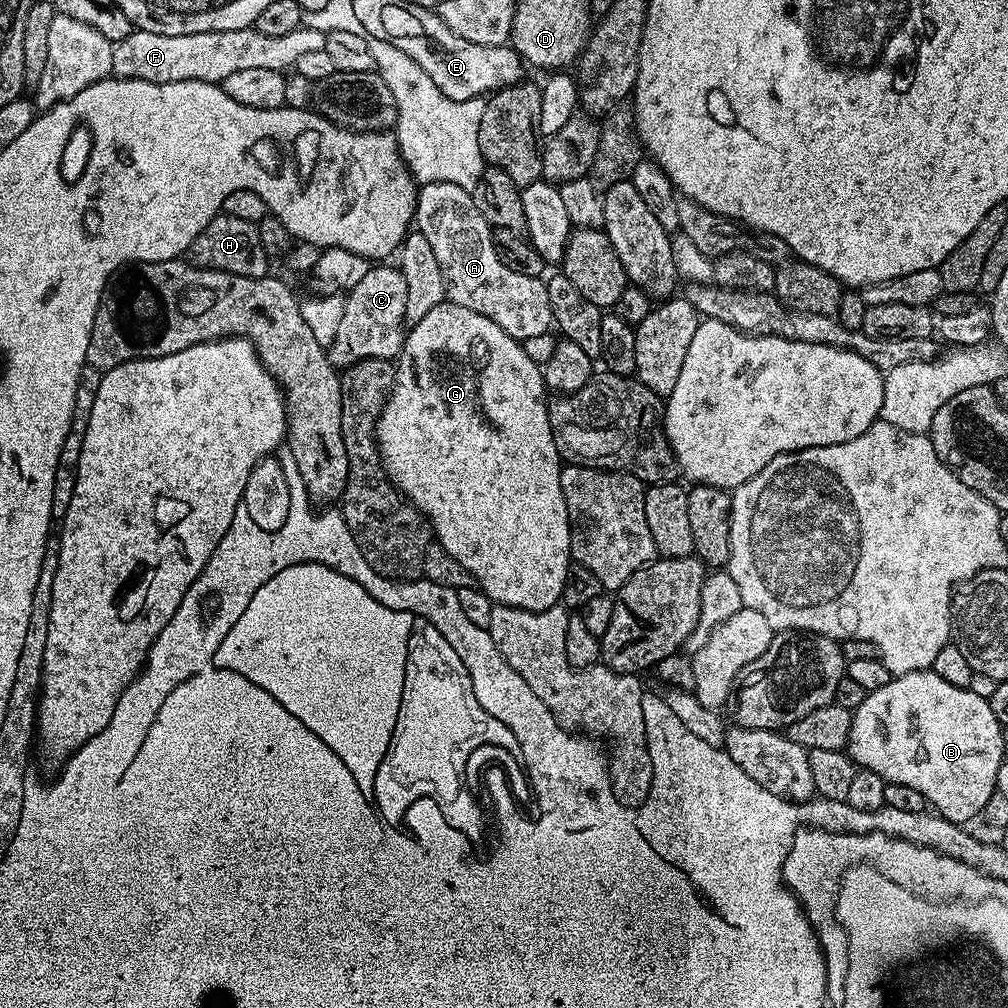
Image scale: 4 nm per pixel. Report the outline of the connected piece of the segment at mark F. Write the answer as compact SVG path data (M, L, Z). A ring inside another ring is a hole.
M253 26L251 28L243 28L242 30L218 30L217 32L199 32L198 34L154 34L150 30L134 30L126 38L115 41L112 46L112 76L118 80L141 80L142 82L190 82L191 80L201 80L202 82L210 82L211 84L220 84L226 78L230 78L230 74L234 74L237 70L254 70L260 67L262 70L278 70L284 72L291 69L298 62L298 58L314 50L322 50L324 48L325 33L314 30L313 28L298 27L290 30L290 34L262 34Z

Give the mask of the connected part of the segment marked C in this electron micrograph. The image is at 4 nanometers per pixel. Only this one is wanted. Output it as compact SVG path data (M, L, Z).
M384 266L369 267L366 278L362 278L362 282L358 282L358 286L354 286L343 297L344 309L337 334L332 344L326 348L328 361L337 370L349 368L359 360L392 360L399 357L400 350L404 347L406 278L402 278L399 267L380 267Z

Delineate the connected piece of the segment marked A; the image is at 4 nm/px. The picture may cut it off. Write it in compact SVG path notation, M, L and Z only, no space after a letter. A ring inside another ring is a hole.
M454 182L419 185L414 228L430 242L434 258L442 266L444 290L451 303L498 322L506 334L521 342L553 327L547 283L539 276L518 274L518 270L510 270L502 262L492 241L494 229L474 206L469 189L454 186Z

